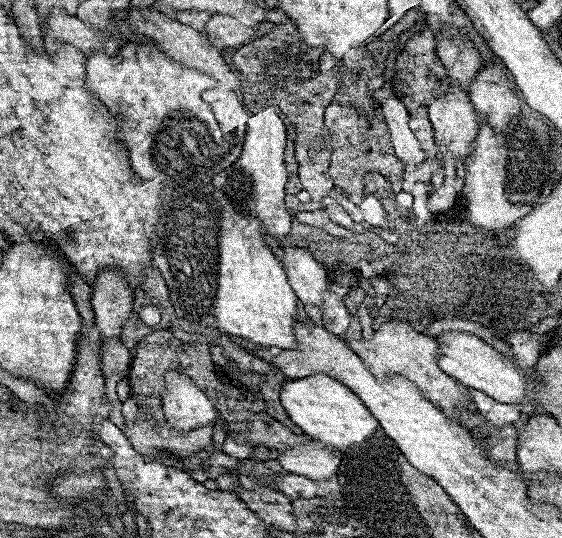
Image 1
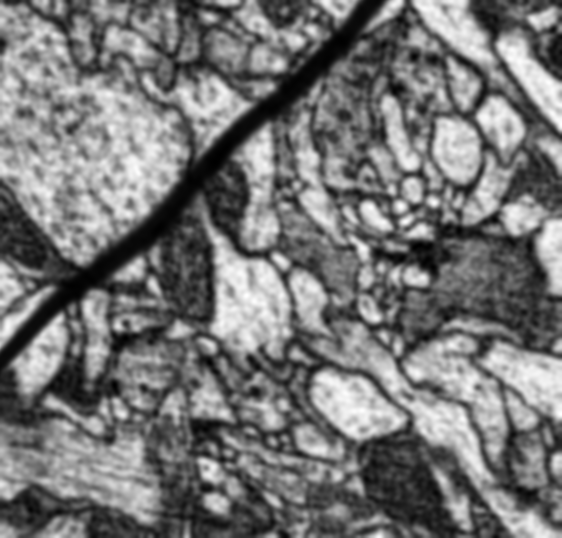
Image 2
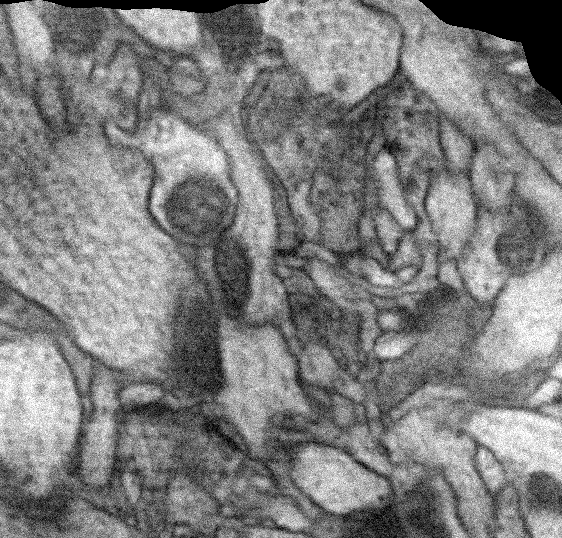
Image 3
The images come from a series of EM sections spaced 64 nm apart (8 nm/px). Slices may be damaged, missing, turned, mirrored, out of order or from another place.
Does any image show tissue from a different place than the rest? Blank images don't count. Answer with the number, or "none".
none

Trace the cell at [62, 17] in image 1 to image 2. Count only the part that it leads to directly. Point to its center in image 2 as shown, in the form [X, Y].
[122, 40]

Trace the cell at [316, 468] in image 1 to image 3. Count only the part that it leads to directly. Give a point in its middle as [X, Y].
[282, 511]

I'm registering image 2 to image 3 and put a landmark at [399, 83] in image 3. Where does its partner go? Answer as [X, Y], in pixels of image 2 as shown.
[406, 22]

